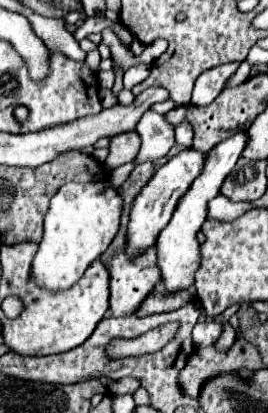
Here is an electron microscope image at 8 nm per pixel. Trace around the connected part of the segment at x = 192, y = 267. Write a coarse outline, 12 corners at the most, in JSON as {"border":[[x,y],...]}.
{"border":[[246,133],[206,153],[156,241],[168,293],[194,285],[202,259],[196,235],[208,201],[234,169]]}

